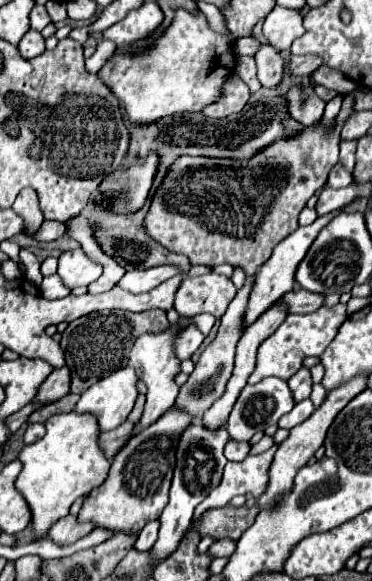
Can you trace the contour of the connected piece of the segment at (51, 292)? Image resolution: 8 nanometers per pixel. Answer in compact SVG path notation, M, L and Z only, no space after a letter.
M47 275L41 283L41 295L45 299L61 299L61 297L67 297L71 291L67 287L61 285L59 277L57 275Z

